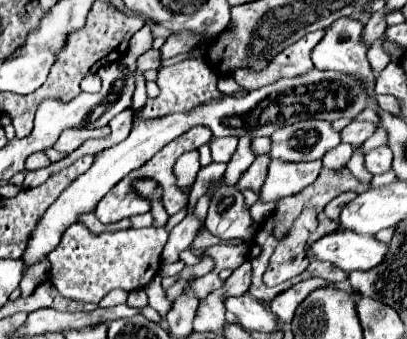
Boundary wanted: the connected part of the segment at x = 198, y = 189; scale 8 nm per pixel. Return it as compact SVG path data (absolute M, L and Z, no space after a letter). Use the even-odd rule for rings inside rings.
M211 162L208 166L199 170L190 193L187 214L193 211L199 198L206 193L210 183L224 175L226 167L227 165L224 163Z

